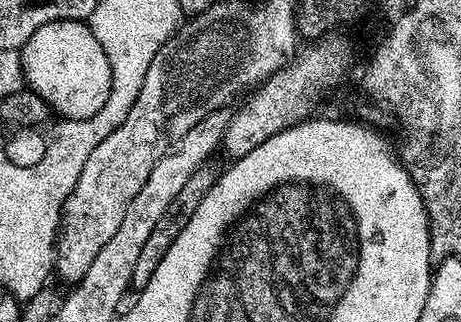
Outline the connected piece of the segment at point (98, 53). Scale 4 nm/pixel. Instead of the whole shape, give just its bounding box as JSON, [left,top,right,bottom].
[21,18,111,120]

